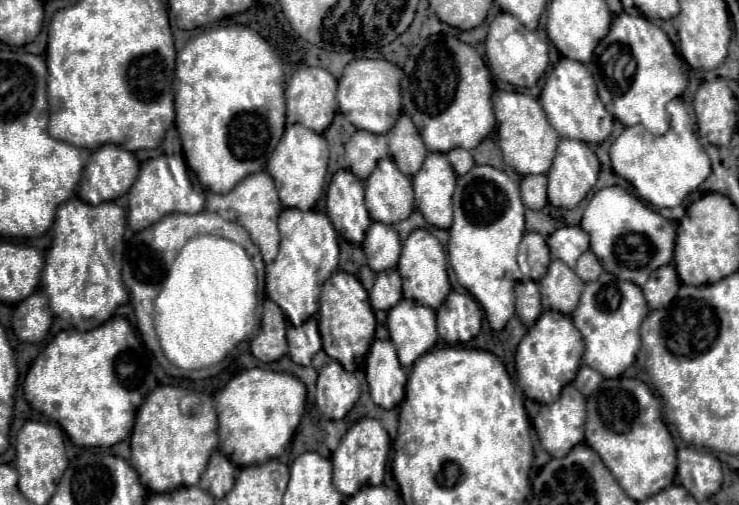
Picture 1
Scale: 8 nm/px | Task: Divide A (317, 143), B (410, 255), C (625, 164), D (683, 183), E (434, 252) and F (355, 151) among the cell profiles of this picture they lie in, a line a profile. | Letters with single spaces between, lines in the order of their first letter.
A
B E
C D
F

